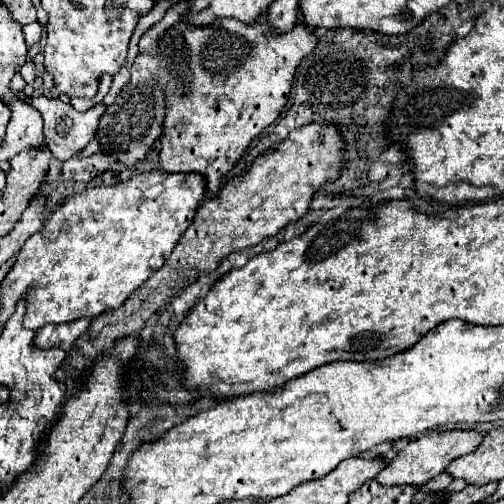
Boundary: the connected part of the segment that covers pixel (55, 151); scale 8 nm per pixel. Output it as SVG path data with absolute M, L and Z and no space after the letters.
M44 96L21 97L21 99L36 107L44 117L44 137L48 141L48 147L50 147L52 155L58 161L68 161L70 157L78 155L88 145L88 141L96 133L96 127L98 127L98 121L100 121L102 113L106 111L106 105L102 105L102 103L94 105L92 109L85 112L78 112L70 103L64 103L59 99L48 99Z

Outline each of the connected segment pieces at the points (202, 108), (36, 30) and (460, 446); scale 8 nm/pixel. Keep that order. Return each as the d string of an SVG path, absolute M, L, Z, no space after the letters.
M260 17L252 25L244 25L236 19L220 19L210 27L186 27L176 23L169 28L164 41L174 35L184 35L184 45L189 58L179 60L186 67L188 79L192 79L190 95L182 93L182 85L172 81L166 95L166 119L164 135L160 139L160 169L164 173L200 173L206 179L206 195L214 197L230 169L240 161L250 141L258 137L270 123L274 123L288 101L292 79L300 61L316 47L316 37L310 27L298 23L288 33L276 33L268 29L266 17Z
M30 23L30 25L24 25L24 39L28 45L34 45L42 39L42 27L38 23Z
M430 431L424 433L418 439L412 439L378 475L378 483L382 483L384 487L392 487L392 485L412 485L412 487L420 487L426 481L438 477L444 467L456 459L462 457L470 451L474 451L480 443L482 443L484 435L478 431Z

